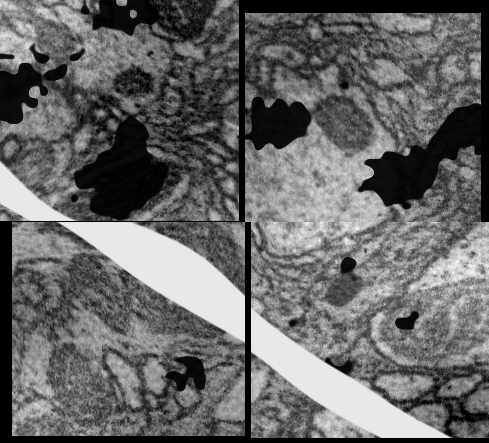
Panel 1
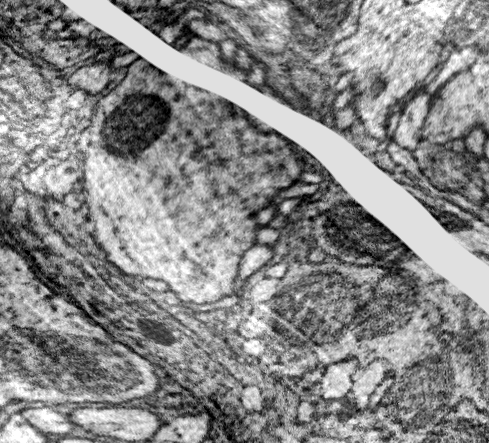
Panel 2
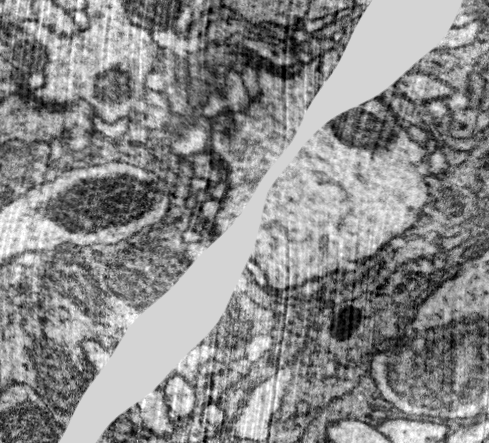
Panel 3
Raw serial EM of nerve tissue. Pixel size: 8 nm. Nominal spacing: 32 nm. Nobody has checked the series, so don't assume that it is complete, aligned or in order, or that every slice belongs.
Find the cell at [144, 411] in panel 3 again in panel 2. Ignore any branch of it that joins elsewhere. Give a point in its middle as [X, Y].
[365, 382]

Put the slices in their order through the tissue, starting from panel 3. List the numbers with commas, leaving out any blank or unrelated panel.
3, 1, 2

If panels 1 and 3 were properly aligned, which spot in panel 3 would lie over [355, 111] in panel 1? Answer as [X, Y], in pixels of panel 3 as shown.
[373, 118]

